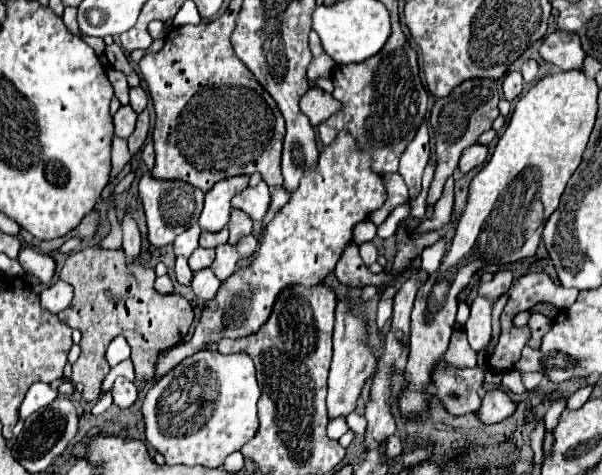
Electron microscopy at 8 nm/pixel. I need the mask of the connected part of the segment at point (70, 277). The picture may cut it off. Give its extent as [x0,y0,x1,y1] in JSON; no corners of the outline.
[57,248,193,402]

